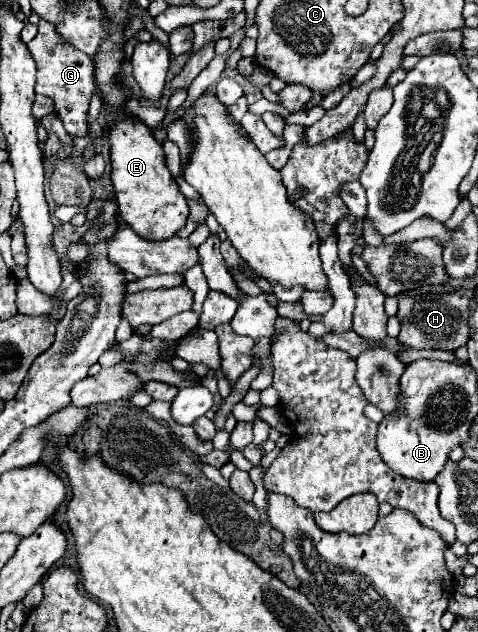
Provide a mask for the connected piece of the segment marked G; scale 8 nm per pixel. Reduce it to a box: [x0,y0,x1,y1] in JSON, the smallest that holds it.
[27,22,95,136]

